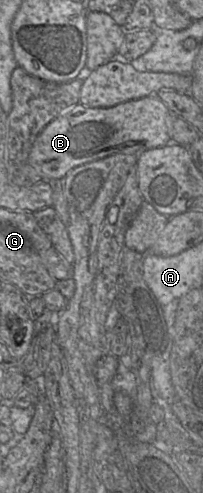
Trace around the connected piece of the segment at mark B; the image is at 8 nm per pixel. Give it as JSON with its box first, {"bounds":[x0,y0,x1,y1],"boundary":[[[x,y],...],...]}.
{"bounds":[29,94,171,180],"boundary":[[[152,94],[113,107],[87,107],[80,102],[56,117],[35,139],[29,164],[43,180],[61,180],[73,168],[124,153],[136,154],[171,143],[170,118],[166,104]]]}

